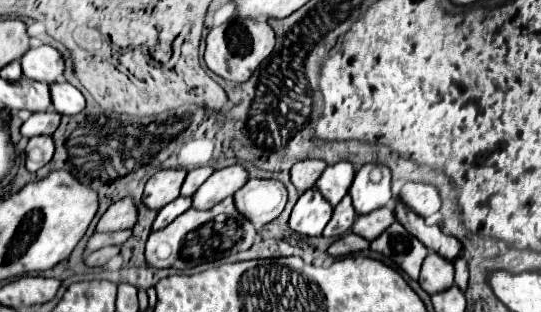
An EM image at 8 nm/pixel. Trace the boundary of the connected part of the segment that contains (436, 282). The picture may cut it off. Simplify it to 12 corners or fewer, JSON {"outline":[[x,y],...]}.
{"outline":[[429,253],[419,285],[429,295],[453,285],[453,261]]}

